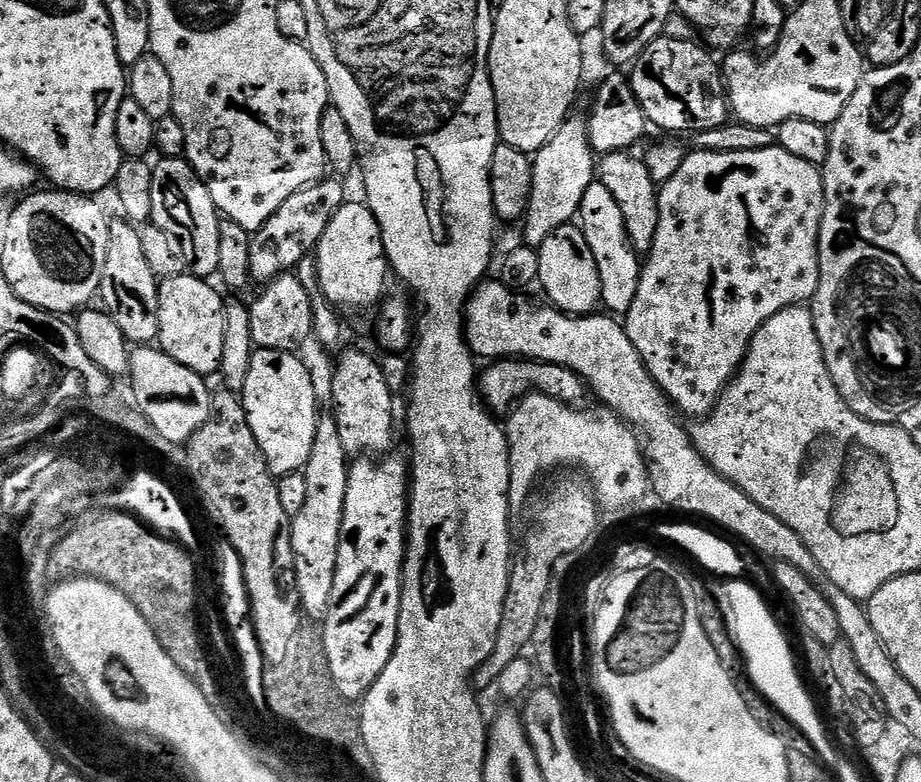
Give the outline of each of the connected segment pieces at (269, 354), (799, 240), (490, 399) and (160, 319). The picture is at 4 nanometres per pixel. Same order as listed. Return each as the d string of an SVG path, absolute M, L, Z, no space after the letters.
M256 348L249 360L242 391L246 418L273 476L279 478L300 472L314 450L316 384L301 357L294 352Z
M779 146L741 152L692 150L682 162L682 166L678 166L678 174L674 174L674 178L670 178L662 185L658 195L660 198L658 230L654 234L652 248L646 254L640 270L638 294L634 294L634 302L623 317L622 323L630 342L634 342L634 350L638 350L646 370L650 370L654 382L667 394L669 401L685 417L688 415L696 416L692 418L703 418L716 407L716 403L720 401L720 395L740 371L740 363L743 362L744 355L748 353L750 342L758 329L782 310L807 305L818 290L820 227L824 213L824 173L817 165L802 162L802 158L794 158L794 154L786 154L786 150L782 150Z
M501 358L489 363L485 368L488 369L485 372L483 369L478 376L478 392L483 403L496 414L500 414L503 408L511 409L525 396L535 392L551 396L553 400L559 400L561 404L569 406L579 405L584 392L586 396L584 379L557 364L541 364L519 358Z
M185 274L175 276L169 280L159 281L159 292L157 294L157 324L158 344L165 354L174 358L182 366L194 370L198 375L204 377L211 372L220 370L222 360L222 342L224 328L225 297L220 297L211 288L207 279Z

